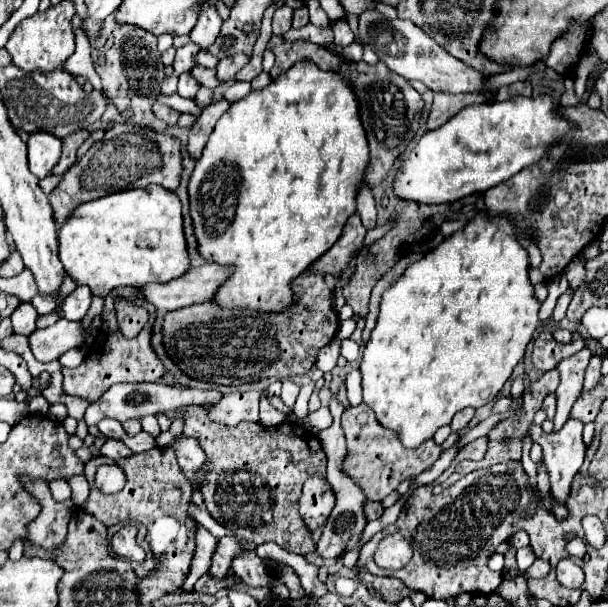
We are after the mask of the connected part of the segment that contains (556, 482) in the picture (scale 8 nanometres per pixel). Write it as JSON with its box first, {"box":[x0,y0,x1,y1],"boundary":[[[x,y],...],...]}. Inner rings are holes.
{"box":[528,418,586,502],"boundary":[[[570,418],[560,432],[545,433],[540,425],[532,422],[528,434],[532,441],[544,448],[544,462],[550,472],[550,484],[554,498],[558,502],[566,502],[570,482],[574,474],[580,470],[586,444],[582,440],[584,422]]]}

